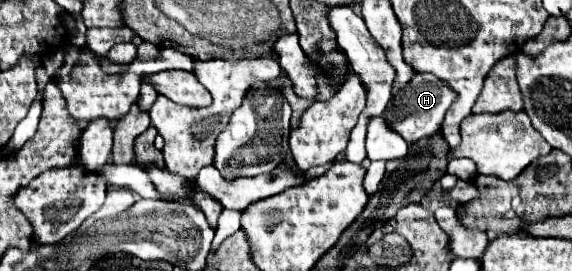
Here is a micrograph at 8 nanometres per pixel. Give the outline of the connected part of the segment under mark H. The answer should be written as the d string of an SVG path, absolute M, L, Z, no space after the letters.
M415 73L413 79L409 81L409 85L405 85L405 89L401 89L401 93L397 93L395 103L387 105L387 109L383 111L383 119L407 143L415 143L415 141L429 137L441 129L443 117L455 99L457 99L457 93L453 93L453 89L449 89L435 75Z

